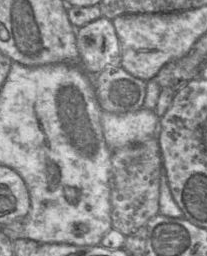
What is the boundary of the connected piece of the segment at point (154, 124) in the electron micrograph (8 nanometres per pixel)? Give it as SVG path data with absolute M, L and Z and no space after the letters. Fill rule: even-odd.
M145 108L121 114L101 112L104 139L111 151L149 138L157 138L159 122L160 118L155 111Z

